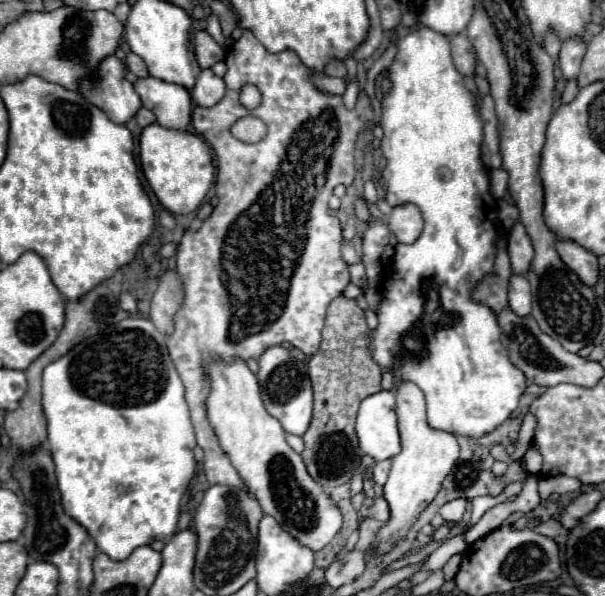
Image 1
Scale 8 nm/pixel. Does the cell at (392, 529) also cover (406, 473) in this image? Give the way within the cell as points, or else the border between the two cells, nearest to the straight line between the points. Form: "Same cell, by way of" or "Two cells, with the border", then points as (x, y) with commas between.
Same cell, by way of (405, 501)

